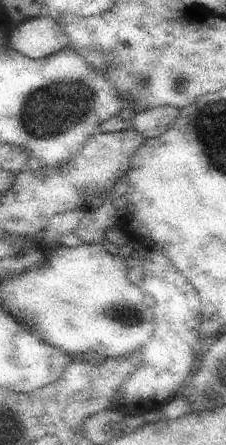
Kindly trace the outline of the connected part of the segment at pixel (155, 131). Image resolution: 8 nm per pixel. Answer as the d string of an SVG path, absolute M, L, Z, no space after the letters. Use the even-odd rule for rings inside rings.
M166 105L154 107L136 113L132 119L132 126L146 138L159 137L164 134L179 117L179 110Z

